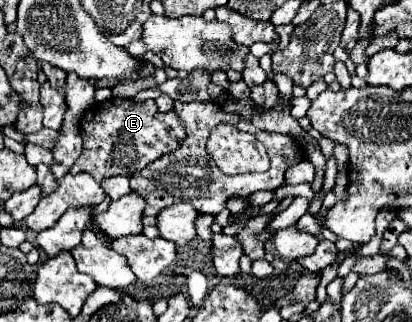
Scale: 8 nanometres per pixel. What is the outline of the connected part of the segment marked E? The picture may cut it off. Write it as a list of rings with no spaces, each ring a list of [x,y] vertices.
[[[108,99],[104,103],[96,103],[94,107],[90,107],[82,119],[80,119],[80,135],[84,139],[84,151],[82,155],[78,157],[78,161],[74,163],[74,167],[70,169],[70,173],[78,173],[78,171],[86,171],[90,173],[98,183],[108,179],[108,177],[114,177],[114,175],[134,175],[138,171],[142,171],[148,163],[156,161],[158,157],[166,155],[166,153],[172,153],[176,151],[182,141],[184,141],[184,129],[182,129],[182,123],[178,121],[178,115],[174,111],[168,111],[168,113],[160,113],[154,99],[148,99],[144,103],[130,103],[128,99]]]

